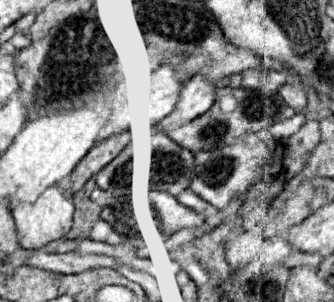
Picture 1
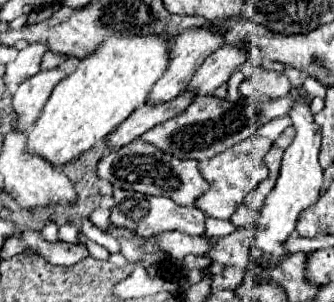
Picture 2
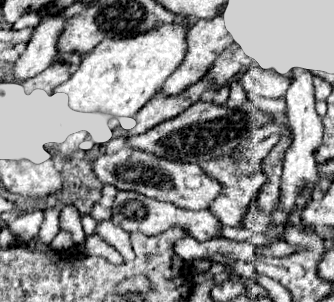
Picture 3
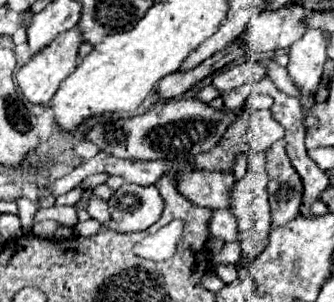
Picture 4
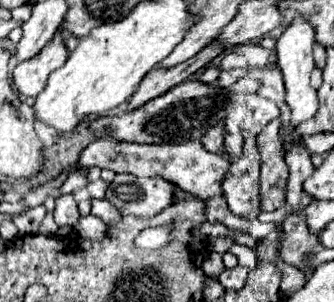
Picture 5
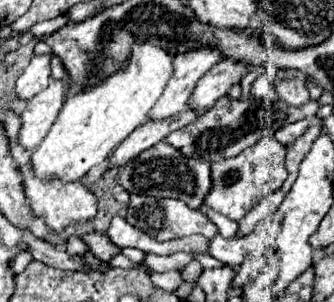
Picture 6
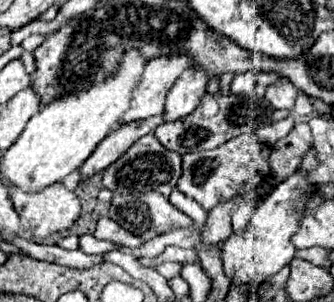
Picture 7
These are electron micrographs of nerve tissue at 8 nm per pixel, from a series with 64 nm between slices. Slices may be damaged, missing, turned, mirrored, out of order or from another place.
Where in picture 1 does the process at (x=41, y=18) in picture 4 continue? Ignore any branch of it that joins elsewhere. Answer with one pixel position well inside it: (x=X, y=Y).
(x=3, y=85)

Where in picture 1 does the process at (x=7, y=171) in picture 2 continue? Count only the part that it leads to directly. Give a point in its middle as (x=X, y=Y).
(x=46, y=221)

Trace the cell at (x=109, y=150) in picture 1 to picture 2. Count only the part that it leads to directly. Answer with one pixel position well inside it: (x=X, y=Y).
(x=149, y=116)

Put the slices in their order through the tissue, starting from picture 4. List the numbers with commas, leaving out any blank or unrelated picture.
4, 5, 3, 2, 6, 7, 1

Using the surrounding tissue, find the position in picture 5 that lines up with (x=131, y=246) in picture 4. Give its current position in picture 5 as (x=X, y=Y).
(x=137, y=235)

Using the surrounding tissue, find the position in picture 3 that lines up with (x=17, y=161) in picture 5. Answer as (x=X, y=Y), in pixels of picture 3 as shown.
(x=23, y=172)

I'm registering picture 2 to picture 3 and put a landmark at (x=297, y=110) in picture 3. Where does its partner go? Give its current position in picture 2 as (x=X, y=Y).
(x=296, y=105)

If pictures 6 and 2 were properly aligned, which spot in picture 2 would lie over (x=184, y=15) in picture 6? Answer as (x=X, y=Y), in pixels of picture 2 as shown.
(x=169, y=11)

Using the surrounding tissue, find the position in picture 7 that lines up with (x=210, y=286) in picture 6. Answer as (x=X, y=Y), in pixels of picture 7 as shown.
(x=197, y=284)

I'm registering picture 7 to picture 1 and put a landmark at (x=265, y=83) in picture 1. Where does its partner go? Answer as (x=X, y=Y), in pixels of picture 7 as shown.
(x=252, y=86)

